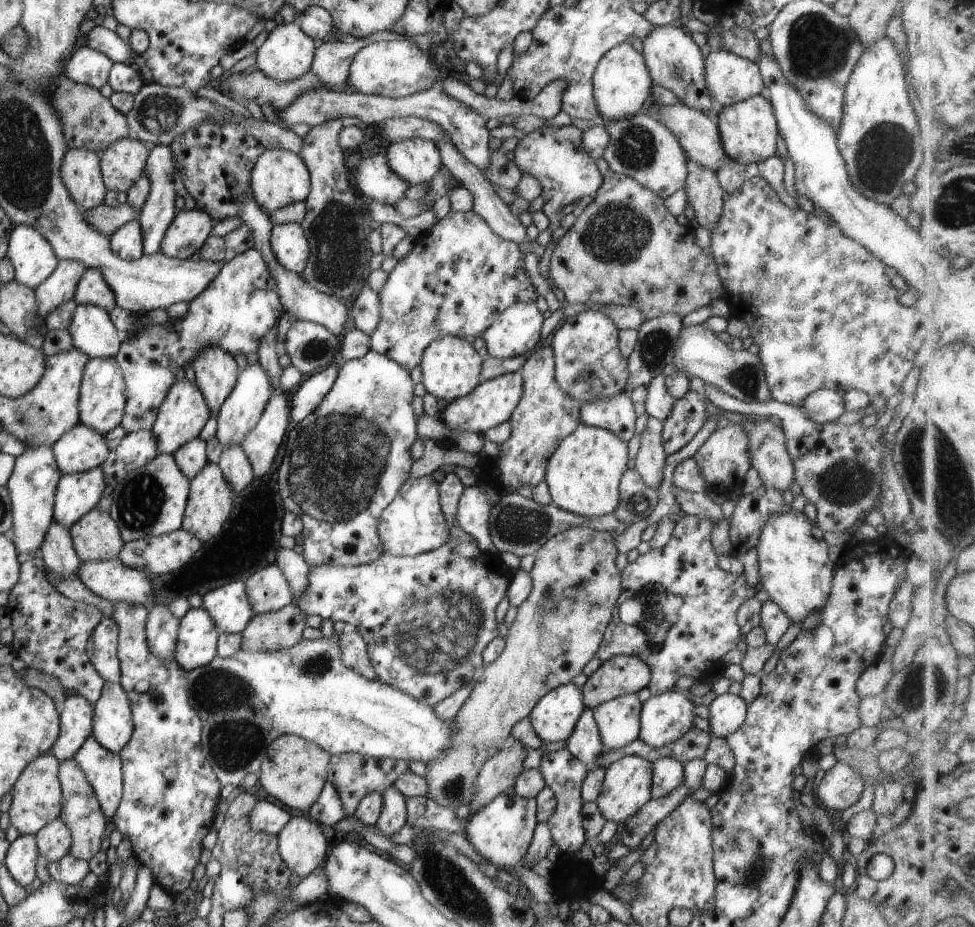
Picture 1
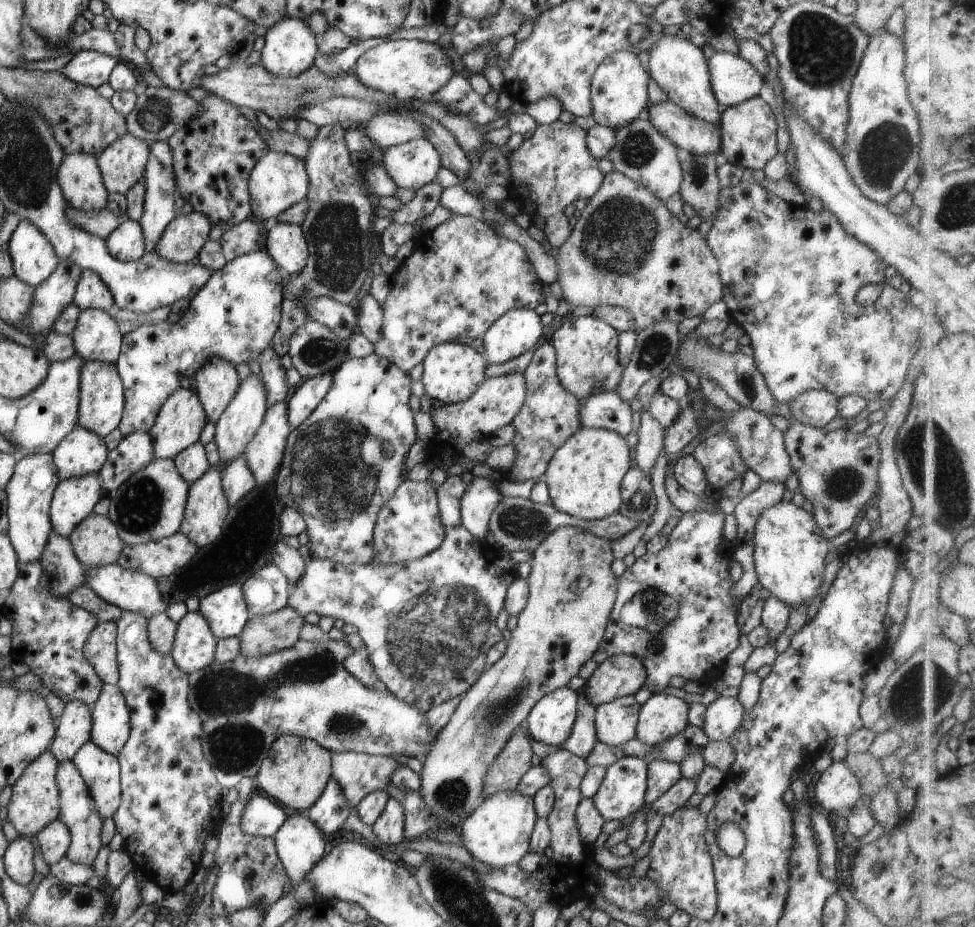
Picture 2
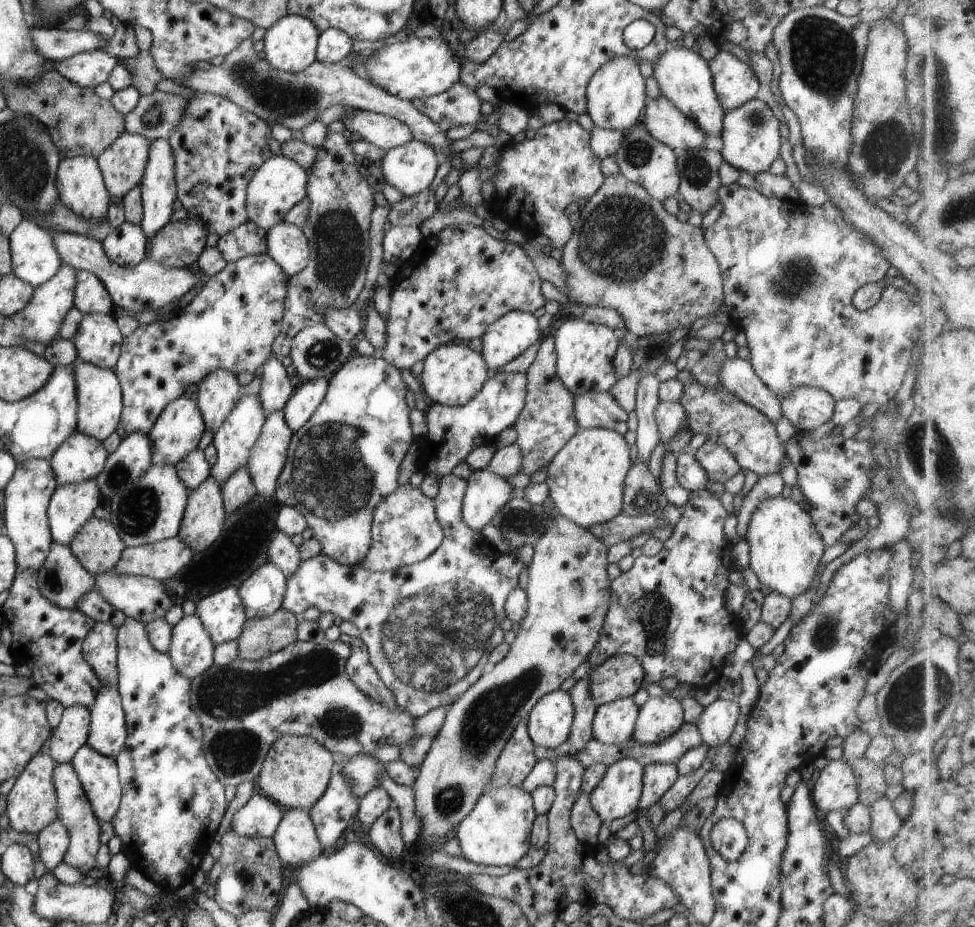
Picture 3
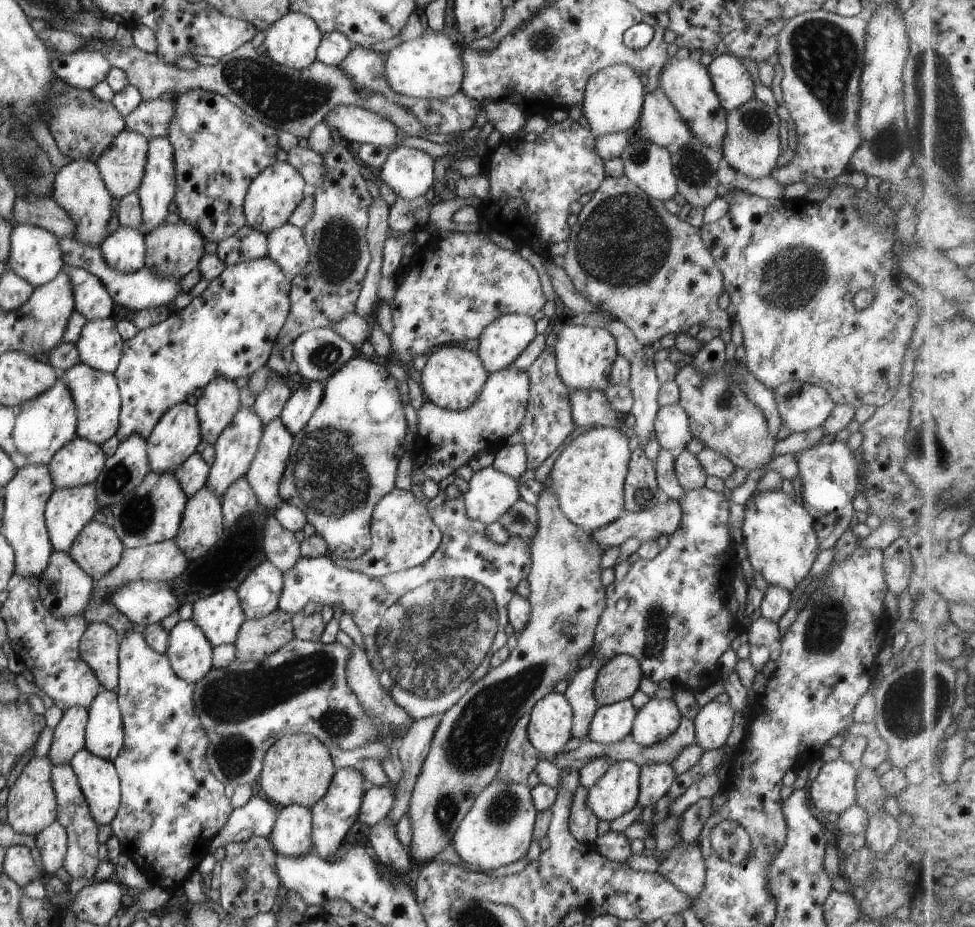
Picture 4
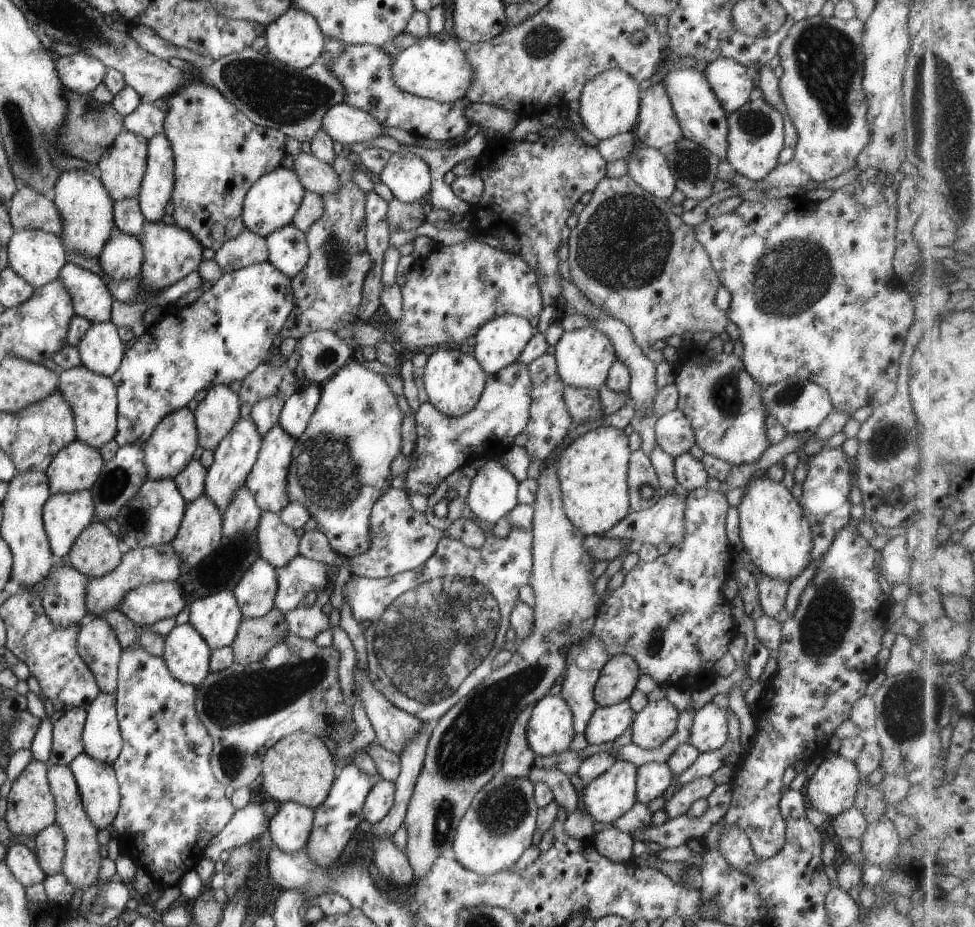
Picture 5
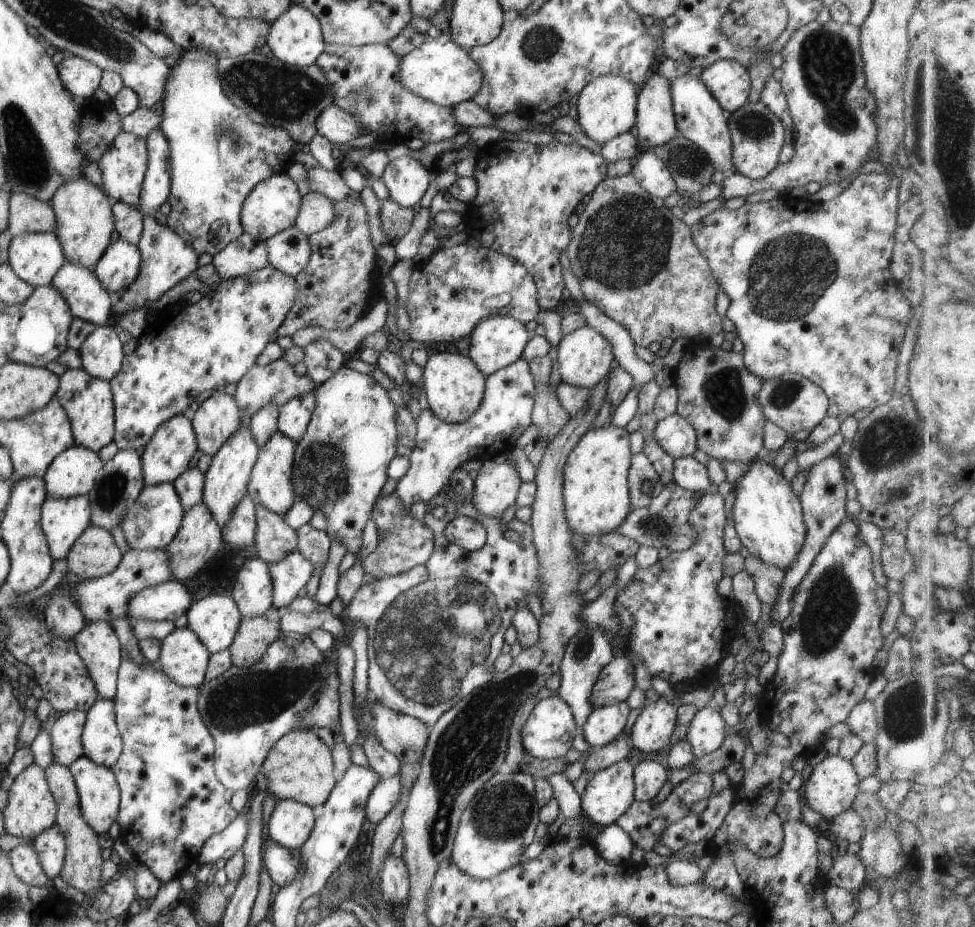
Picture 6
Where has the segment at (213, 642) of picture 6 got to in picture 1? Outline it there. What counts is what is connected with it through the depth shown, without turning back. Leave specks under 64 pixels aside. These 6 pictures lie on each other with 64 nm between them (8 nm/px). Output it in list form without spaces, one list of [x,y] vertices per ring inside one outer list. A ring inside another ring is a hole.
[[[243,581],[207,591],[199,608],[208,613],[218,634],[240,633],[253,616]]]

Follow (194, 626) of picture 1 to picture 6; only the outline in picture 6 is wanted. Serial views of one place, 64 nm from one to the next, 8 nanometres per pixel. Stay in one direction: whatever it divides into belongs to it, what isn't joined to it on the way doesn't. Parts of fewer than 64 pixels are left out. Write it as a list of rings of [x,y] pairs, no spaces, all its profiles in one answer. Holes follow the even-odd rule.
[[[185,626],[174,628],[160,640],[157,663],[171,682],[184,687],[199,687],[209,655],[197,635]]]

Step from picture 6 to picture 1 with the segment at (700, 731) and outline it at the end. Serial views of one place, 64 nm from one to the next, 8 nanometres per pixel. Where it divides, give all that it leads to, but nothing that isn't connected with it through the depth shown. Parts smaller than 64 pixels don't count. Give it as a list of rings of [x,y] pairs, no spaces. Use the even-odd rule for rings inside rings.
[[[717,695],[708,705],[708,732],[711,737],[724,739],[735,732],[745,720],[747,705],[739,695]]]

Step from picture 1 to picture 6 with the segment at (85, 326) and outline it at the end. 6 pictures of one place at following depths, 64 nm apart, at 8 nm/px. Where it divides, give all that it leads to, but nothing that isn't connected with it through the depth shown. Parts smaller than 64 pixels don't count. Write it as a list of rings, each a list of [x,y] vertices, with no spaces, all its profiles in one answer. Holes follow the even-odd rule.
[[[110,324],[96,325],[95,330],[82,340],[77,351],[81,368],[89,376],[109,382],[117,374],[124,357],[117,330]]]

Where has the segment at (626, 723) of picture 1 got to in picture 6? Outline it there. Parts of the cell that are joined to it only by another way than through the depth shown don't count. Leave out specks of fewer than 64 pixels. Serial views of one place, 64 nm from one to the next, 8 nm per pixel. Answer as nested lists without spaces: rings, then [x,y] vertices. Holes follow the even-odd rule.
[[[625,701],[593,708],[578,731],[582,733],[590,749],[605,746],[623,731],[629,710]]]

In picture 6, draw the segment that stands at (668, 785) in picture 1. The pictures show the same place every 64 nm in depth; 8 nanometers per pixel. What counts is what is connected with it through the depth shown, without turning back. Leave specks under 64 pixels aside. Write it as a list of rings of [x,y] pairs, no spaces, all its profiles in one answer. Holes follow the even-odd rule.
[[[639,761],[633,769],[633,798],[635,801],[653,800],[663,783],[667,767],[653,761]]]

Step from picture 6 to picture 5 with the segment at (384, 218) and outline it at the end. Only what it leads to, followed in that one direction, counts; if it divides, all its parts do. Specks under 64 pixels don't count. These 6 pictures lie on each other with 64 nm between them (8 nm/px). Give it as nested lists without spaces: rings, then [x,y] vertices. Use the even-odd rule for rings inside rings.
[[[397,199],[386,202],[385,220],[387,221],[388,231],[411,230],[423,222],[423,205],[419,201],[412,203],[402,203]]]

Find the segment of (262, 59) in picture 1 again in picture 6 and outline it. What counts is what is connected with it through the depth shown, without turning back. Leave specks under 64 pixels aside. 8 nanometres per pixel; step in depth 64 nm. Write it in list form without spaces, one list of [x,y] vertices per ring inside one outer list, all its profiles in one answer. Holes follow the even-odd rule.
[[[290,4],[274,21],[269,23],[266,44],[273,57],[296,67],[313,65],[314,60],[323,52],[326,45],[317,18],[306,8],[295,4]]]

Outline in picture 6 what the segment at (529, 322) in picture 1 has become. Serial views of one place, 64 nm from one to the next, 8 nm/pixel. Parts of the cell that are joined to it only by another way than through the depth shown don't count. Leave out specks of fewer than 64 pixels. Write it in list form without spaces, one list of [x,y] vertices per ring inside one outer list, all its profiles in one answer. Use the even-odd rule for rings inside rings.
[[[508,316],[489,317],[471,331],[467,356],[486,377],[517,360],[529,339],[521,321]]]

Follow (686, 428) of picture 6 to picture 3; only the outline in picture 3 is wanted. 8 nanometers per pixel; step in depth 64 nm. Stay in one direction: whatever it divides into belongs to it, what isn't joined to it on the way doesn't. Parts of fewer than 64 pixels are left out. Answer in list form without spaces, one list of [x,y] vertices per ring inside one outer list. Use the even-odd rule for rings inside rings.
[[[659,401],[653,416],[659,433],[659,440],[665,446],[676,438],[677,433],[686,428],[686,414],[683,407],[677,403]]]

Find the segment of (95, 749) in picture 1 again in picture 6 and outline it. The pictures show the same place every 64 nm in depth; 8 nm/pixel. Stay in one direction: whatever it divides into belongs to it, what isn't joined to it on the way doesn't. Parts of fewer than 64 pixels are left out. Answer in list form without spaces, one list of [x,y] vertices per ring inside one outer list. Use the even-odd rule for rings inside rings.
[[[85,755],[68,766],[79,799],[80,814],[97,834],[107,832],[116,820],[119,789],[109,767],[92,763]]]

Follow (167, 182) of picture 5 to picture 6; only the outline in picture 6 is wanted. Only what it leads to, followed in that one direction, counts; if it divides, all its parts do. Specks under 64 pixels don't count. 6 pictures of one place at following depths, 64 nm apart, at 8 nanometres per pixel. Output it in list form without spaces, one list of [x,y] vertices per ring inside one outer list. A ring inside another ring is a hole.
[[[159,127],[145,136],[147,164],[139,195],[138,210],[152,216],[165,202],[171,182],[171,161],[168,159],[168,142]]]

